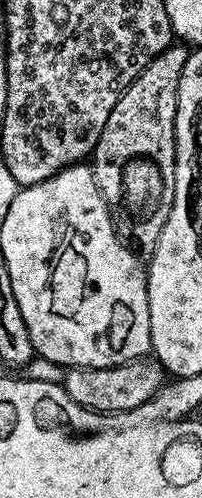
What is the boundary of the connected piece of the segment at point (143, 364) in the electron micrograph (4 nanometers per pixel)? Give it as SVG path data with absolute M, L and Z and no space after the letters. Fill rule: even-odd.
M142 358L110 368L71 368L64 373L63 387L71 402L79 402L92 412L126 412L143 406L155 393L161 391L167 373L156 359Z

